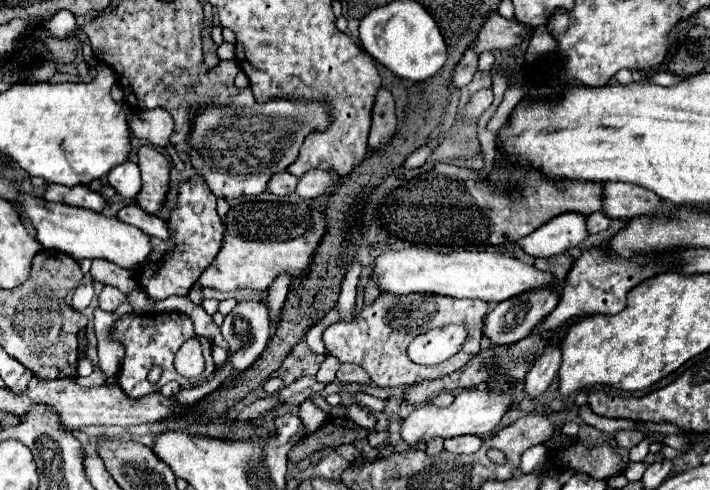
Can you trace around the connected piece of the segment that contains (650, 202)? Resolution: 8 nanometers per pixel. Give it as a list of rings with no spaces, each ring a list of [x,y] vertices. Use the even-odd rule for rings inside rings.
[[[606,182],[602,194],[604,214],[620,220],[630,220],[632,216],[654,212],[658,202],[658,194],[630,182]]]

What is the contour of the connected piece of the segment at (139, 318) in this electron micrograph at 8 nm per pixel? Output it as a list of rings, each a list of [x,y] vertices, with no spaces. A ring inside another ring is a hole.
[[[128,312],[124,316],[120,316],[112,328],[112,340],[120,342],[126,350],[126,356],[120,364],[120,372],[118,372],[118,386],[124,390],[126,396],[130,398],[142,398],[146,394],[158,392],[166,382],[176,380],[182,388],[192,388],[192,386],[200,386],[206,380],[212,378],[216,366],[212,360],[212,342],[204,336],[200,336],[200,344],[202,344],[202,352],[206,358],[206,370],[198,376],[198,378],[182,378],[176,368],[174,368],[174,354],[178,352],[178,348],[188,340],[194,338],[194,328],[192,328],[192,320],[186,314],[178,314],[178,312],[170,312],[170,314],[136,314],[136,312]],[[154,366],[162,368],[162,376],[156,384],[152,384],[148,380],[148,374]]]

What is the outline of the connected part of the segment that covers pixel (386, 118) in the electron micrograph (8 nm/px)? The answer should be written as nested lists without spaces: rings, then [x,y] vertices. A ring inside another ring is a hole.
[[[380,88],[374,108],[372,108],[372,128],[370,128],[370,138],[368,138],[368,148],[374,150],[380,144],[388,142],[396,130],[396,106],[394,106],[394,96],[390,90]]]

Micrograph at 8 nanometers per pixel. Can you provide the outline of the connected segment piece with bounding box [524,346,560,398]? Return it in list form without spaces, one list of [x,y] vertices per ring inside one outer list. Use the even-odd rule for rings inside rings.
[[[552,346],[550,352],[542,354],[534,364],[534,368],[528,372],[524,380],[524,394],[530,398],[538,398],[540,394],[544,394],[552,384],[558,368],[560,368],[560,348]]]

